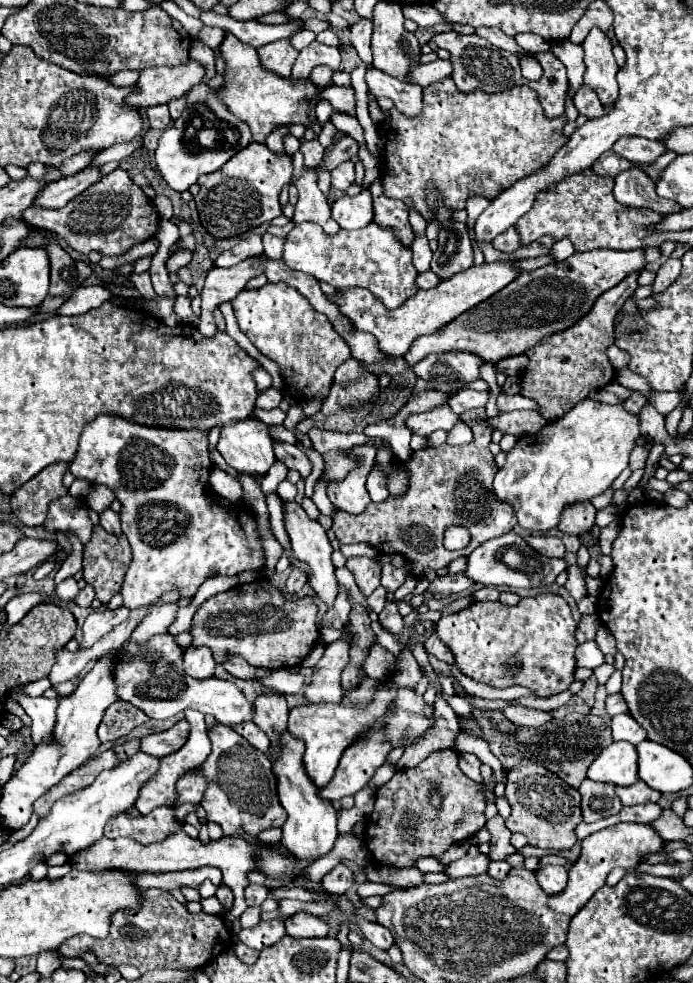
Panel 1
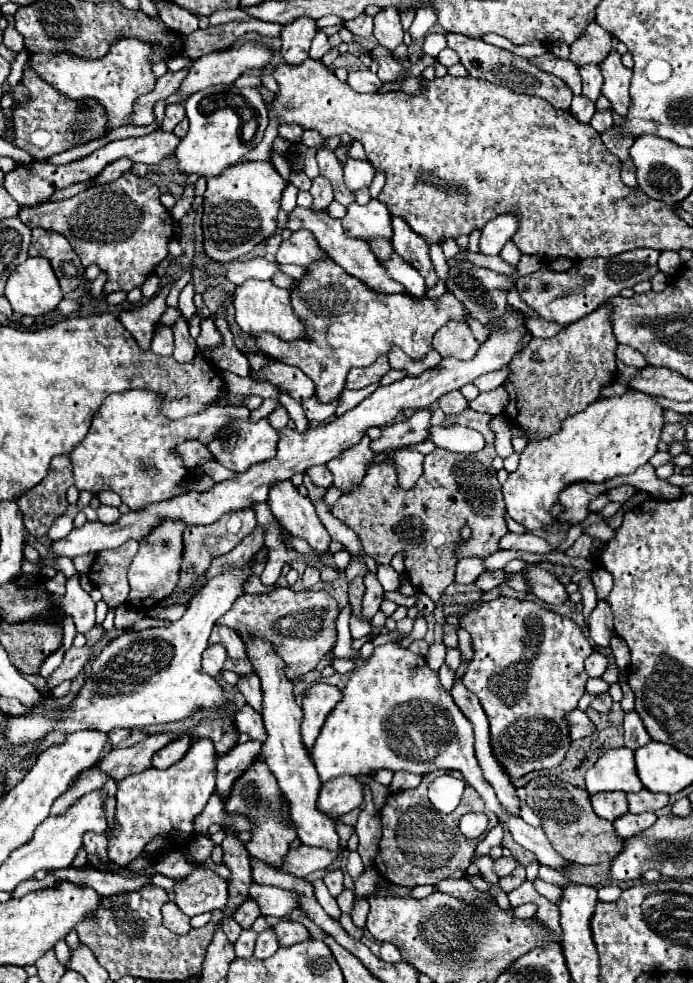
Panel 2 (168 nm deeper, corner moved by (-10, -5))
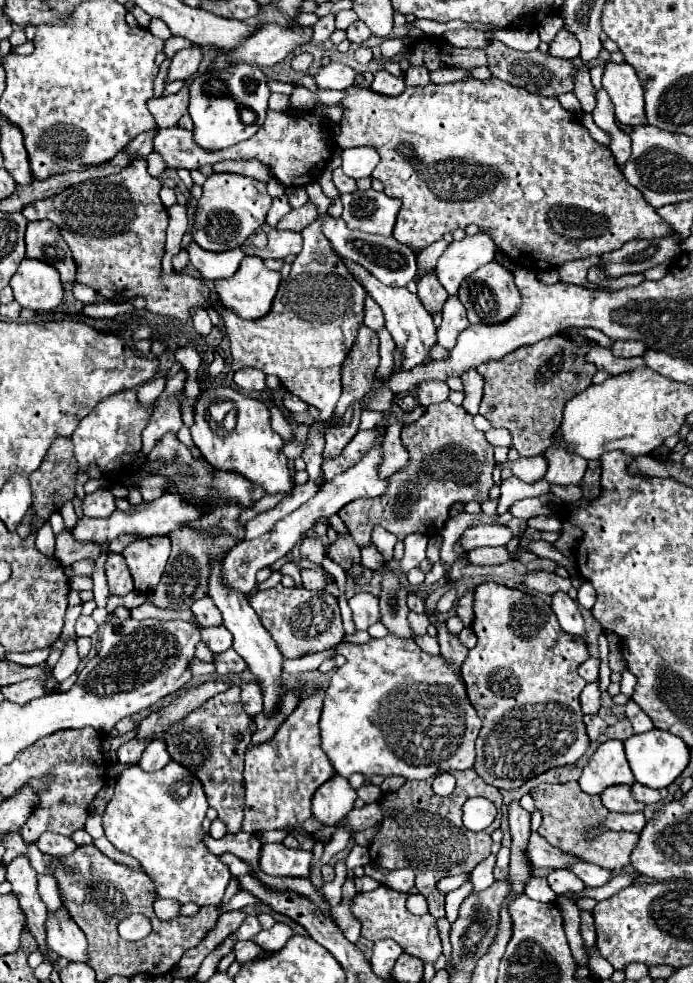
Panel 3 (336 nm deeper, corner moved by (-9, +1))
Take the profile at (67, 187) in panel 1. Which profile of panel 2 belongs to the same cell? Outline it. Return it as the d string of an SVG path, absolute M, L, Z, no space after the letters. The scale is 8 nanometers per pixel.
M122 158L122 160L118 160L118 162L112 162L112 164L108 164L102 172L100 172L100 176L94 180L94 184L90 184L90 186L104 186L104 184L110 184L110 182L114 182L114 180L118 180L124 172L128 172L132 168L132 162L128 162L126 158Z

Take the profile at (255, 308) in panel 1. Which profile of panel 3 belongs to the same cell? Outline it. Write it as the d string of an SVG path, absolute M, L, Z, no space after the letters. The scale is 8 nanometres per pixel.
M247 256L245 260L241 260L239 270L231 278L223 278L223 280L215 282L215 290L219 294L219 300L227 308L237 312L239 316L255 320L255 318L265 316L269 312L271 300L273 300L273 296L275 296L275 292L279 288L279 282L281 282L279 272L265 268L265 264L263 264L263 260L259 260L259 256Z

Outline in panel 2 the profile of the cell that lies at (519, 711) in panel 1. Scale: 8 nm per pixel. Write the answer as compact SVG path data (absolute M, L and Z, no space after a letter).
M578 708L572 710L572 712L568 712L564 718L566 718L568 730L572 734L572 740L584 738L584 736L588 736L594 730L594 724L590 722L590 718L582 710L578 710Z

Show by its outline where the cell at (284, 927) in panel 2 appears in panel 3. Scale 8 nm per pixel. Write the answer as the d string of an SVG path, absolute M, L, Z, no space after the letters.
M275 924L273 928L269 928L269 930L261 930L255 938L253 938L253 942L261 948L261 950L265 950L265 952L277 952L277 950L281 950L283 946L285 946L285 942L289 940L293 936L293 930L287 926L287 924Z

